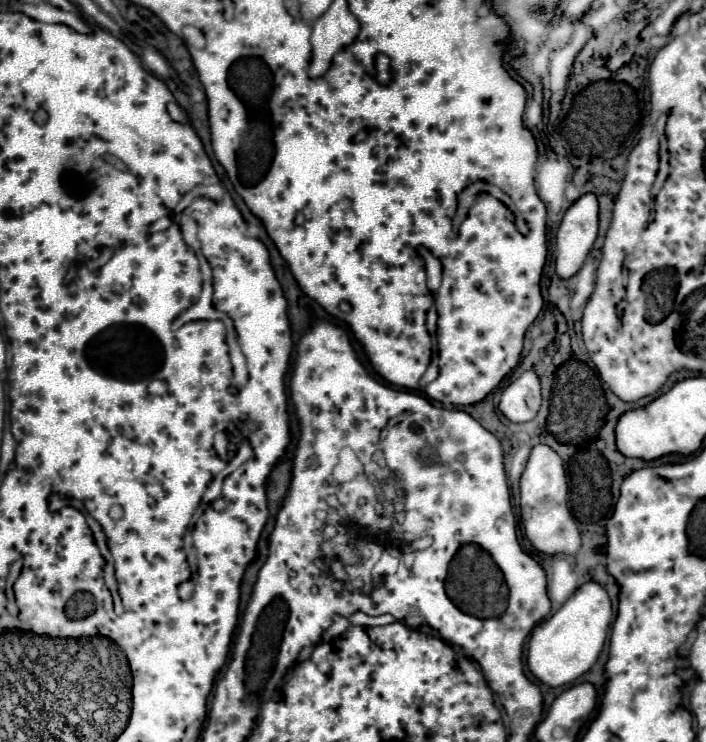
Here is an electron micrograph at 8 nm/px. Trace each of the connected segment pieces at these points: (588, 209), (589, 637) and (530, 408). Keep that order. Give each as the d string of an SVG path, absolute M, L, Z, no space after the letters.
M594 193L582 195L562 217L556 233L556 273L570 279L584 265L598 235L598 199Z
M592 581L584 583L552 617L548 617L532 631L528 641L530 673L550 687L560 687L576 681L596 663L606 643L612 619L614 619L614 609L604 587Z
M526 371L504 389L498 407L512 423L524 423L536 417L540 403L540 381L534 371Z

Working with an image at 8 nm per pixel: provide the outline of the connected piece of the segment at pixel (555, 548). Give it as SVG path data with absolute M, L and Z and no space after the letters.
M536 445L530 453L528 465L520 479L520 509L526 535L538 551L544 551L548 555L554 553L574 555L580 549L580 531L566 501L568 501L568 481L560 455L552 451L548 445Z

